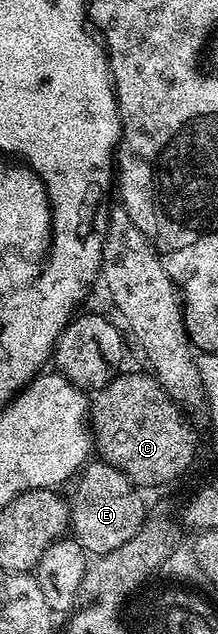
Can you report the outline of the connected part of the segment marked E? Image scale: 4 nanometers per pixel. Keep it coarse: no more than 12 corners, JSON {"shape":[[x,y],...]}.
{"shape":[[92,461],[70,498],[85,552],[126,545],[146,503],[123,471]]}

